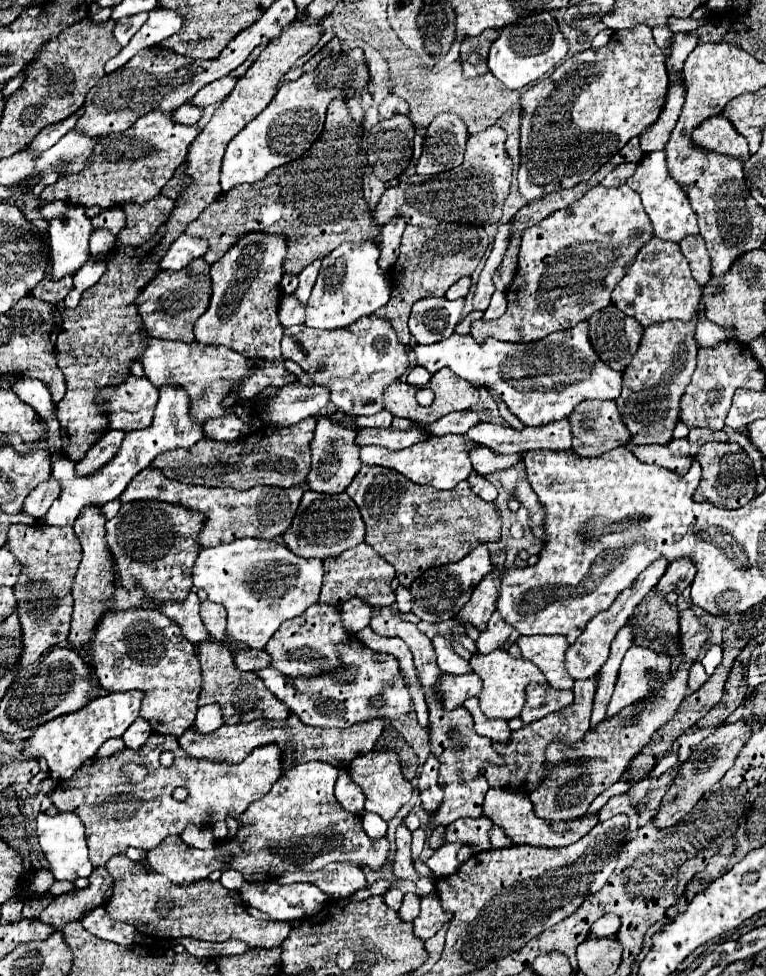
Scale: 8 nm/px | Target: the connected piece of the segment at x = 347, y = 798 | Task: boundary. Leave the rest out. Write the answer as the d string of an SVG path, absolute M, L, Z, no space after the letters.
M345 769L339 771L339 777L335 783L335 797L341 801L341 807L347 809L349 813L365 813L363 791L351 781Z

